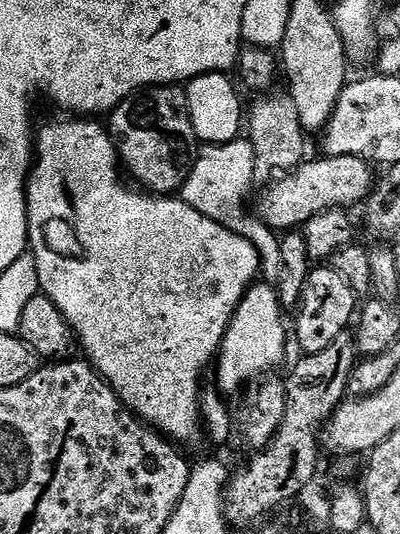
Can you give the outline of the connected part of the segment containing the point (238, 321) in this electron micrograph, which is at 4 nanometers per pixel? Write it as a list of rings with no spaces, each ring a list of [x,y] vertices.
[[[257,283],[245,292],[237,304],[233,317],[221,340],[216,358],[217,385],[222,394],[244,390],[255,377],[268,374],[281,361],[285,353],[285,325],[281,322],[282,306],[277,300],[277,291],[272,284]]]

